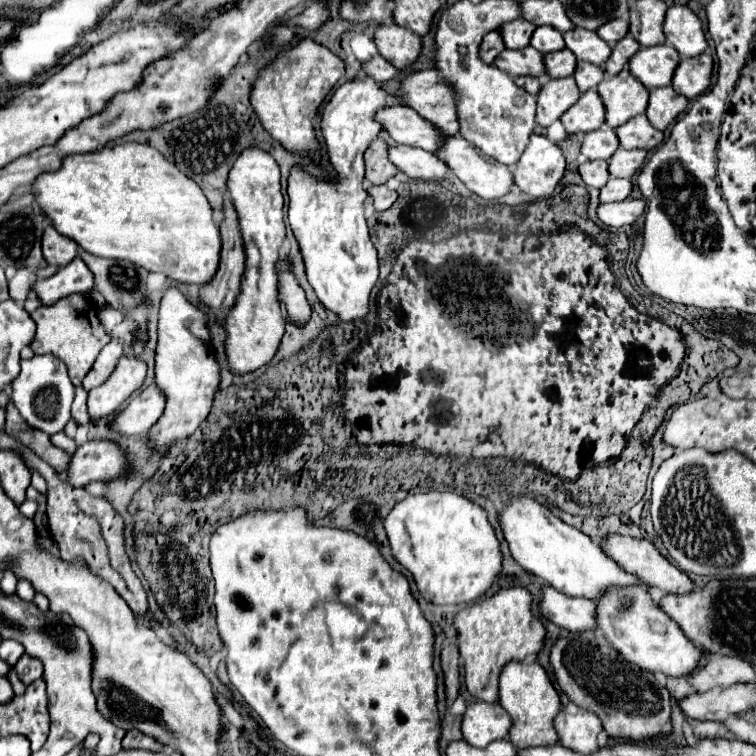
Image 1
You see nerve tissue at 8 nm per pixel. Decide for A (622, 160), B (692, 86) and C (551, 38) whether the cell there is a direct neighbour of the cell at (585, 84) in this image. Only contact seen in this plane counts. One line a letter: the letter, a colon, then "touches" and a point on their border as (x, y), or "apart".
A: apart
B: apart
C: apart

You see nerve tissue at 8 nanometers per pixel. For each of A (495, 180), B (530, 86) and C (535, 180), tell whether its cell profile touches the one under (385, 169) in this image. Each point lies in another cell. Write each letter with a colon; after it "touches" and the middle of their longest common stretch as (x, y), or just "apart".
A: apart
B: apart
C: apart

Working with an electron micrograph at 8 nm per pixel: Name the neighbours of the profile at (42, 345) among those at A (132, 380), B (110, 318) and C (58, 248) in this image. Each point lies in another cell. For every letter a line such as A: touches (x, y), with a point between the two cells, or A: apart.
A: touches (86, 405)
B: touches (101, 322)
C: apart

